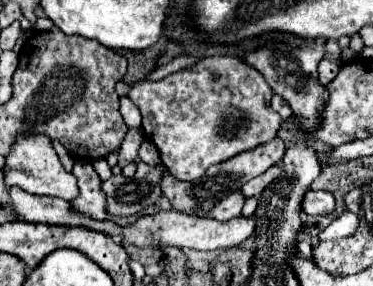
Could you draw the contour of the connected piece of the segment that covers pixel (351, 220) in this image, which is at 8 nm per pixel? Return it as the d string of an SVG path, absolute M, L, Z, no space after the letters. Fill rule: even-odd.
M343 211L329 227L325 227L319 233L319 239L339 239L339 237L349 237L357 229L357 215L351 211Z

